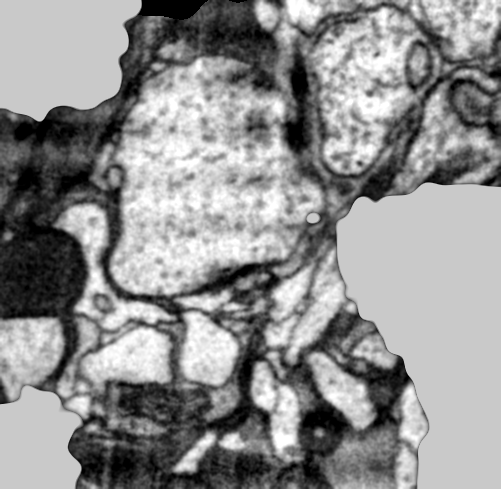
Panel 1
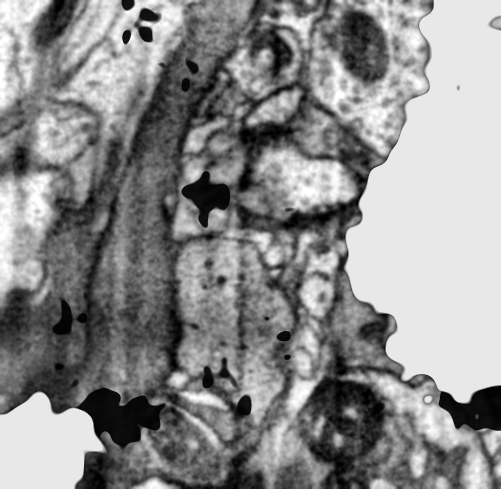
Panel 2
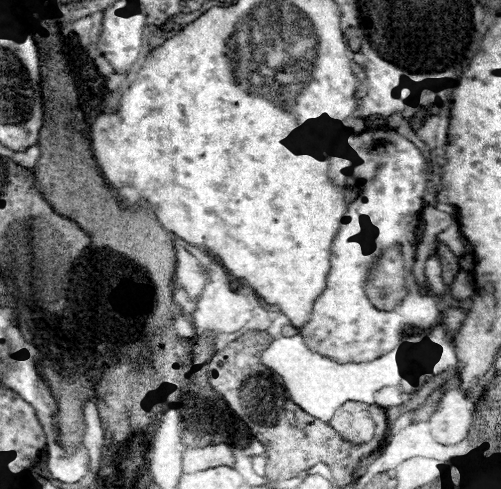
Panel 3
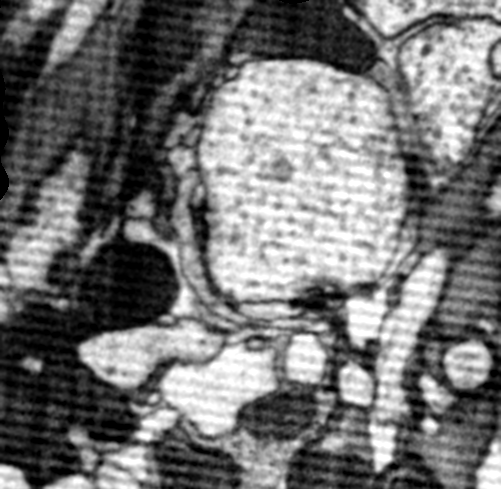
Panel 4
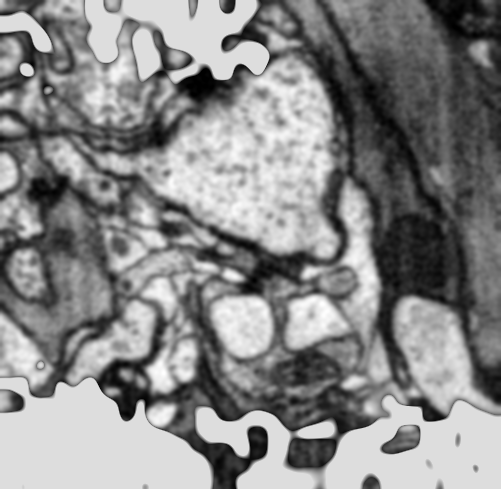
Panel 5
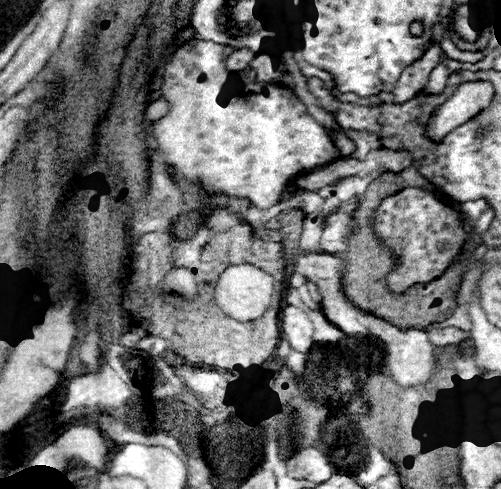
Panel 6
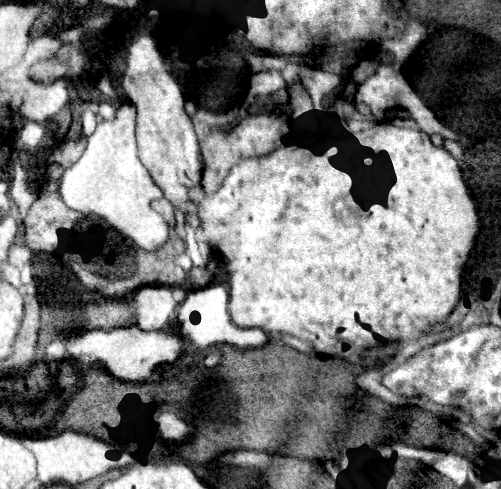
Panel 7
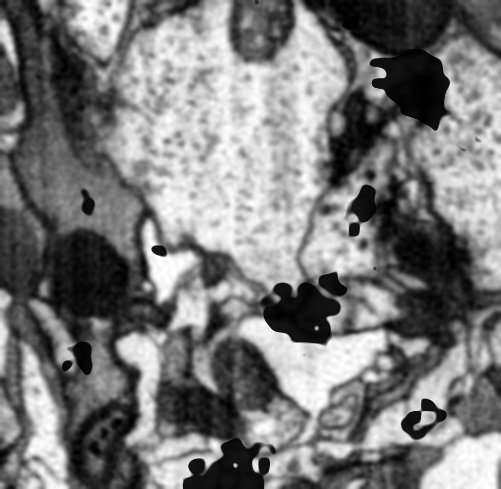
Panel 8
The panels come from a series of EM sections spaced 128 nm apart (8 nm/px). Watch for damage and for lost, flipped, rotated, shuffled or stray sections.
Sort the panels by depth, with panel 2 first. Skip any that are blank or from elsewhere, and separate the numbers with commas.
2, 6, 5, 1, 4, 7, 8, 3

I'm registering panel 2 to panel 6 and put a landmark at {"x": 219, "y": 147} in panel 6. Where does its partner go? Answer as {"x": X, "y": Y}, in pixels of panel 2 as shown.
{"x": 237, "y": 182}

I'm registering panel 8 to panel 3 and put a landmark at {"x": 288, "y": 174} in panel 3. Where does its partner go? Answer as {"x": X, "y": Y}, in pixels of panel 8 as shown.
{"x": 264, "y": 153}

